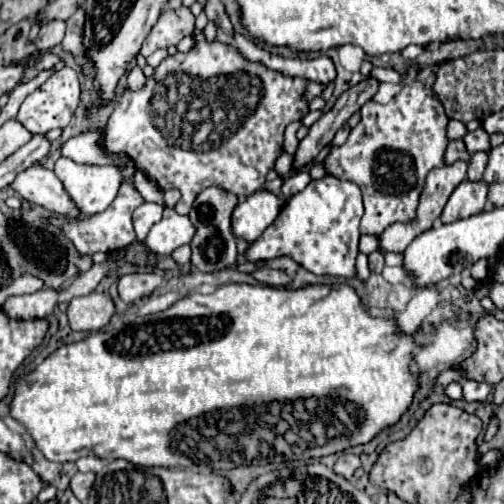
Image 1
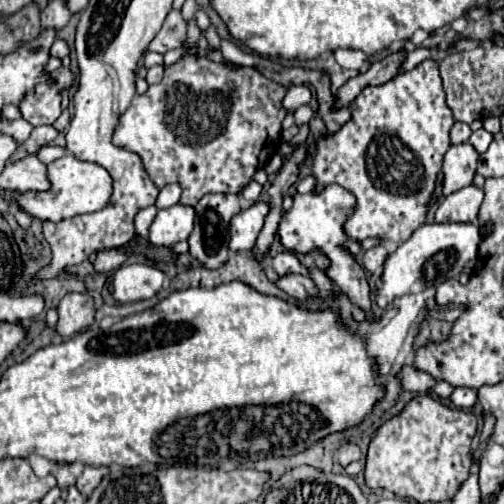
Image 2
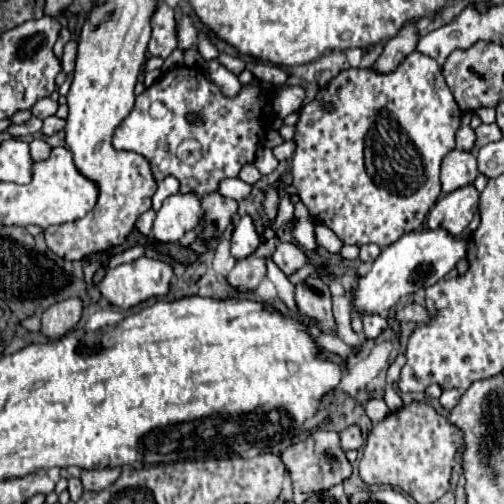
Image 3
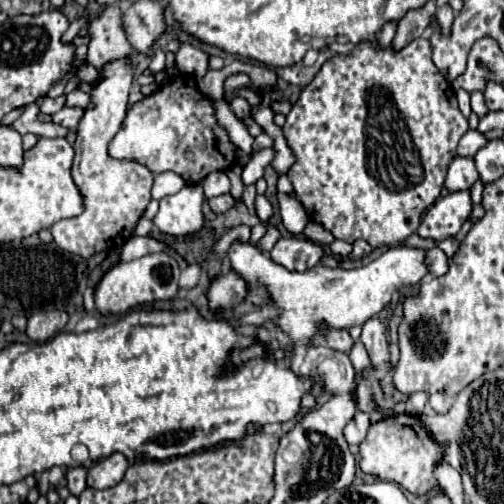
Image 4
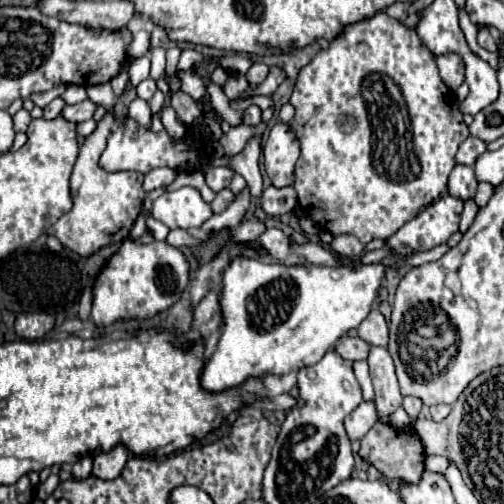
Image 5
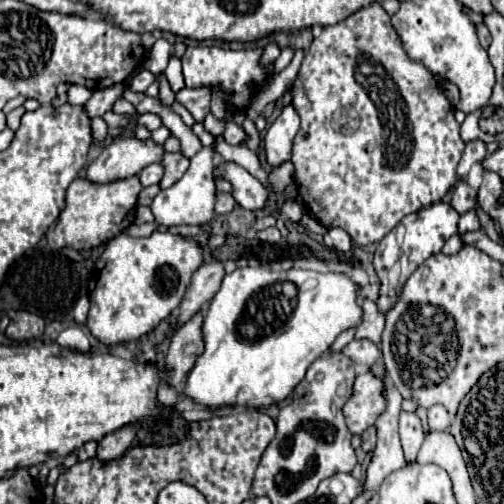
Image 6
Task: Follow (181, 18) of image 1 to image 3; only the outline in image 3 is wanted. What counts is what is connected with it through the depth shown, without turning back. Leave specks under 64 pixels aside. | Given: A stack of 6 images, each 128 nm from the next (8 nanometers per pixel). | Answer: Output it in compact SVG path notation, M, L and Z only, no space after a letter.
M160 2L156 6L156 12L152 14L152 38L148 42L150 56L168 58L172 50L176 50L176 22L174 22L174 10Z

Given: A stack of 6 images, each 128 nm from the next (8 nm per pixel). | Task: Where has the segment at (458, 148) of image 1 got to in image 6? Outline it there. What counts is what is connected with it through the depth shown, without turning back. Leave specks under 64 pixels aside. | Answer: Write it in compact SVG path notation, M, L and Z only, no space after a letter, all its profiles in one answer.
M460 180L460 182L454 186L450 204L452 204L452 208L454 208L458 214L466 214L466 212L472 210L474 204L476 204L476 190L470 188L464 180Z

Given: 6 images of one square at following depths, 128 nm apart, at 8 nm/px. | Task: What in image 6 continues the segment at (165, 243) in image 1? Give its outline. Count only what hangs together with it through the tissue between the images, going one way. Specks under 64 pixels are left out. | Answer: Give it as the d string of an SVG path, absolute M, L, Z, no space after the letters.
M212 113L206 115L204 128L214 137L212 146L204 146L194 158L190 158L190 168L186 170L186 174L172 184L166 190L160 190L158 196L152 202L152 214L156 218L156 224L162 226L182 226L182 224L206 224L214 218L214 202L216 202L216 186L214 186L214 154L216 154L216 138L226 126L225 120L214 118Z

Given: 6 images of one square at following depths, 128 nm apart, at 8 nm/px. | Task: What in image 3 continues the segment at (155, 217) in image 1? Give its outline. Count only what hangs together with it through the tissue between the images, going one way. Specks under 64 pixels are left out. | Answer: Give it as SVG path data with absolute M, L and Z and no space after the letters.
M148 210L148 212L144 212L140 218L138 218L138 222L136 222L136 228L144 234L144 236L148 236L150 232L152 232L152 222L154 222L154 210Z

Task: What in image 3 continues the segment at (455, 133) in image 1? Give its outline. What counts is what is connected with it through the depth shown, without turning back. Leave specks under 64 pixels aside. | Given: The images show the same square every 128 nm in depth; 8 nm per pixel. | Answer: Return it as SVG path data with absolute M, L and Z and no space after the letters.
M466 112L464 114L464 118L462 118L462 126L460 126L460 130L456 132L456 148L460 148L460 150L472 150L474 148L474 144L476 144L476 132L470 128L470 112Z

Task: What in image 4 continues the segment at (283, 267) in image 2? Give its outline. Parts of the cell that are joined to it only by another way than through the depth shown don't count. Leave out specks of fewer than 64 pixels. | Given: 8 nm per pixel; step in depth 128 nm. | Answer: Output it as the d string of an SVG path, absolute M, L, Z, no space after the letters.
M280 238L274 248L270 250L270 258L278 264L282 264L288 270L308 270L316 266L324 256L324 248L316 242L310 242L306 238Z

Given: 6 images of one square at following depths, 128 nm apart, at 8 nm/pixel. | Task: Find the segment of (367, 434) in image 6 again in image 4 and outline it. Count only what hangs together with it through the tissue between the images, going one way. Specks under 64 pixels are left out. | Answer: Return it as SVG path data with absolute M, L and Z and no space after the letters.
M398 414L392 418L382 418L370 426L368 436L360 444L360 468L378 480L396 482L412 494L426 494L438 486L434 478L434 468L442 458L442 446L432 440L432 436L422 428L422 424L408 416Z

